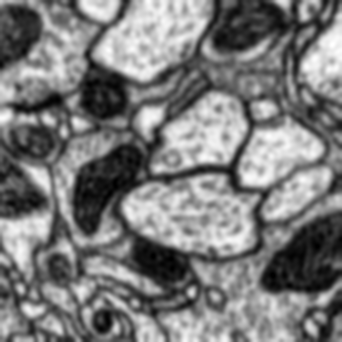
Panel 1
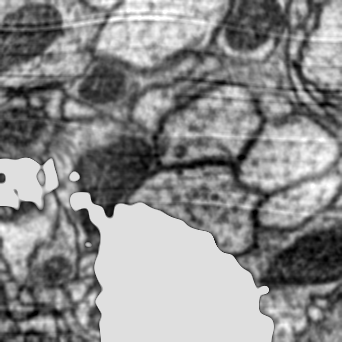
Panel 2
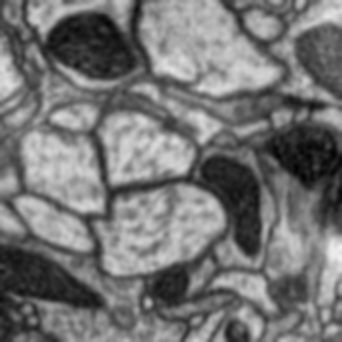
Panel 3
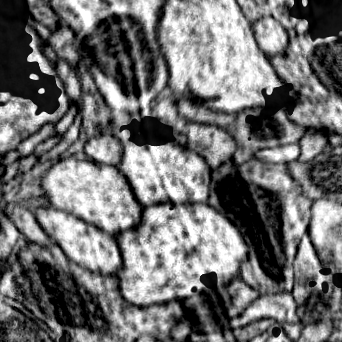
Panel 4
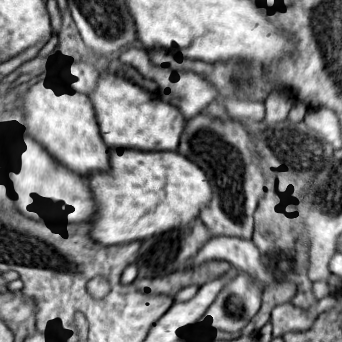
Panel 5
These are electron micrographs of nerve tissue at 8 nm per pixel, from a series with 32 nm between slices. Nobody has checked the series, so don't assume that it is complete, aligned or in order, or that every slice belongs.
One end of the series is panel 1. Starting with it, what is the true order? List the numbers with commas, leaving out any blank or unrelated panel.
1, 2, 4, 5, 3

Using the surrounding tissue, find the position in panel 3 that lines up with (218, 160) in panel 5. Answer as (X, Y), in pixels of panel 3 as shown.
(233, 184)

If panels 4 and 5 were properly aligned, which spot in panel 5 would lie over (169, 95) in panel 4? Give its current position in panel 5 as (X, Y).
(137, 45)

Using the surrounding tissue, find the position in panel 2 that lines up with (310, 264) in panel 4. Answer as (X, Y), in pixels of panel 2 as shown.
(59, 230)

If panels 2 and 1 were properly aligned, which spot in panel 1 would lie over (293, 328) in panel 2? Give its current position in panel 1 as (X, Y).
(286, 335)

